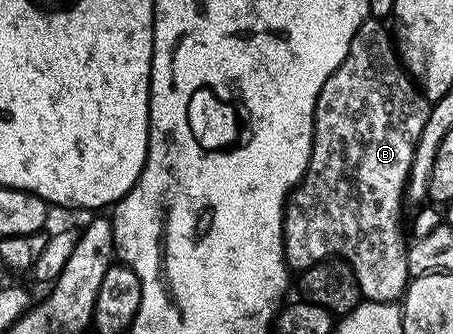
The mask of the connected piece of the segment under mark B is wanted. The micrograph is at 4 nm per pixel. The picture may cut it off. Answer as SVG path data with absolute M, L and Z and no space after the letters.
M366 19L355 31L351 43L347 47L347 55L343 63L323 83L323 91L319 91L319 99L315 103L313 112L313 146L309 156L309 166L298 183L297 188L289 194L285 202L285 222L283 223L283 256L285 264L290 270L300 271L311 267L316 261L323 261L330 257L339 257L342 261L348 261L353 268L353 274L361 288L362 298L371 301L396 302L404 294L410 280L409 254L407 241L401 238L401 201L405 197L405 184L409 182L409 172L413 162L413 149L417 146L419 135L423 135L423 123L427 123L430 102L424 93L409 76L396 48L394 38L385 30L386 22L381 19Z

